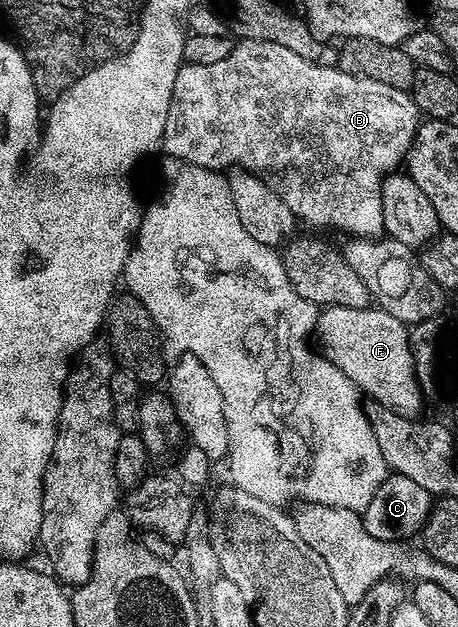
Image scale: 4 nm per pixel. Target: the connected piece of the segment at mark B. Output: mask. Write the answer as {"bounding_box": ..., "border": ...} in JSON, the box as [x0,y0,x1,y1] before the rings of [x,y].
{"bounding_box":[161,39,421,237],"border":[[[245,39],[239,42],[236,42],[234,46],[231,48],[231,52],[229,53],[229,57],[225,57],[225,61],[217,61],[213,65],[193,65],[192,63],[188,63],[186,65],[180,66],[179,72],[177,73],[177,77],[173,81],[173,93],[171,94],[171,100],[169,101],[169,113],[167,114],[167,120],[165,121],[165,129],[163,130],[163,137],[161,140],[162,150],[167,150],[166,154],[171,156],[172,158],[180,158],[185,159],[189,163],[196,163],[198,167],[209,167],[214,168],[215,164],[215,151],[224,151],[225,154],[228,155],[231,159],[236,159],[238,166],[240,168],[246,169],[248,171],[252,171],[254,175],[258,175],[259,178],[266,181],[269,185],[269,189],[272,193],[274,193],[277,197],[281,197],[281,201],[285,201],[285,205],[290,209],[291,214],[295,216],[296,220],[302,221],[303,219],[307,223],[312,223],[315,227],[328,227],[329,230],[335,231],[351,231],[352,236],[355,237],[367,237],[372,234],[371,231],[374,227],[377,227],[377,223],[375,223],[371,219],[367,219],[370,215],[373,217],[379,215],[379,189],[383,185],[383,180],[388,173],[394,172],[396,170],[395,167],[404,162],[407,150],[411,147],[411,141],[415,137],[415,130],[419,128],[421,122],[421,114],[411,99],[410,94],[408,92],[402,91],[401,89],[393,89],[389,85],[381,85],[381,81],[373,81],[369,77],[365,77],[364,75],[350,75],[347,71],[339,70],[338,66],[331,65],[331,67],[322,67],[324,64],[322,62],[316,61],[314,59],[306,59],[305,57],[297,57],[297,53],[293,53],[293,49],[285,49],[285,45],[273,45],[269,41],[257,41],[256,39]]]}

